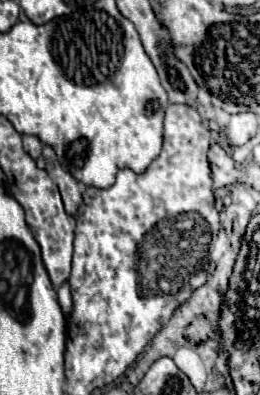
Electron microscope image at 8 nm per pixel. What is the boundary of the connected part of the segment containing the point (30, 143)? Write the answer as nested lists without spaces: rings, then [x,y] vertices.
[[[23,136],[23,148],[27,150],[27,154],[37,160],[41,156],[41,142],[37,136]]]

